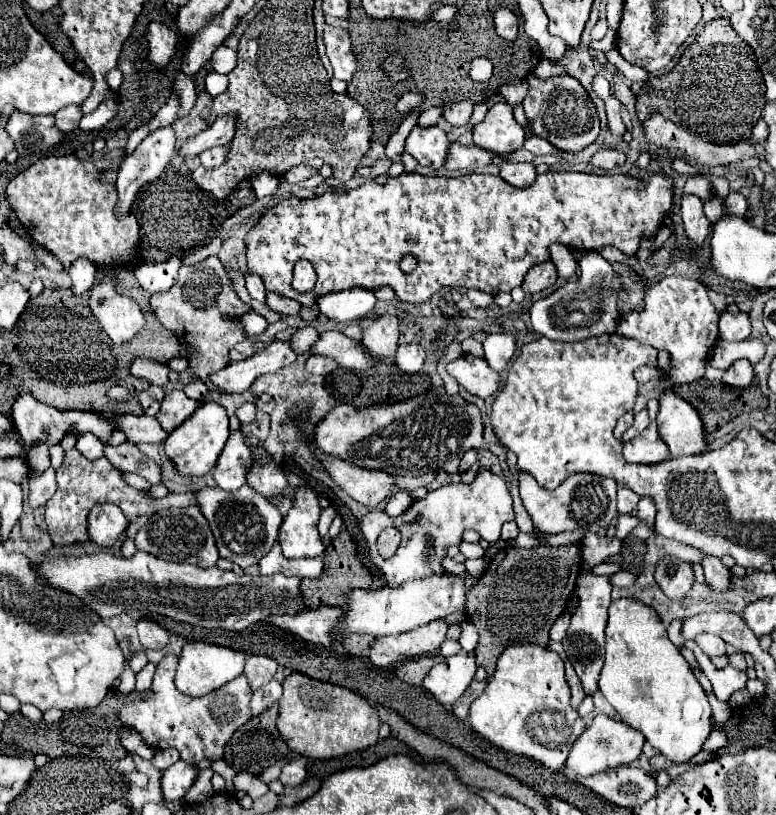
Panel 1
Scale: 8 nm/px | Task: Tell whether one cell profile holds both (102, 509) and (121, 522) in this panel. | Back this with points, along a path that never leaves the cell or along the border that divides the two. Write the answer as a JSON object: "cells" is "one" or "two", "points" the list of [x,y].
{"cells":"one","points":[[113,511]]}

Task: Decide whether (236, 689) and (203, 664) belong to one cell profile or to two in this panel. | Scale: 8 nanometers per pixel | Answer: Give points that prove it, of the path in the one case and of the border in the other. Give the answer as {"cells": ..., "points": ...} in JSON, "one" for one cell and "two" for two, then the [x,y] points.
{"cells":"two","points":[[178,657],[174,683],[181,694],[190,697],[206,696],[244,673]]}

